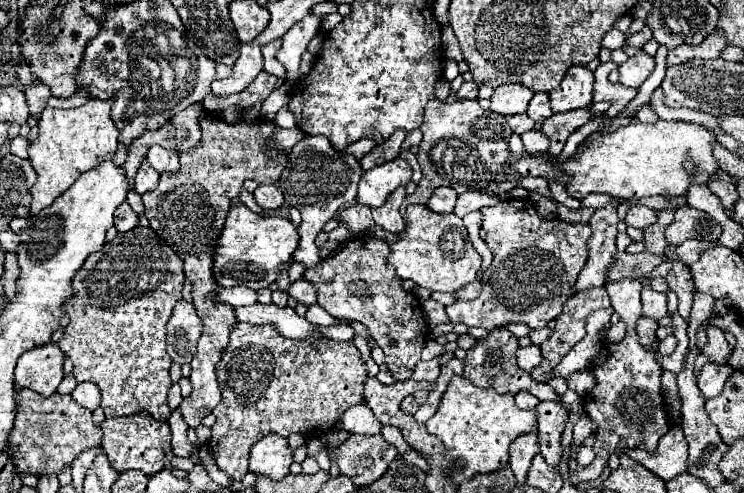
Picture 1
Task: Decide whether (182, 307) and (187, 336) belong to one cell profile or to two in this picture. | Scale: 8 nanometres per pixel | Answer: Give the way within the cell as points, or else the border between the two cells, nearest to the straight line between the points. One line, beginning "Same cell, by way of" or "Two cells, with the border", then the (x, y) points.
Same cell, by way of (186, 322)

